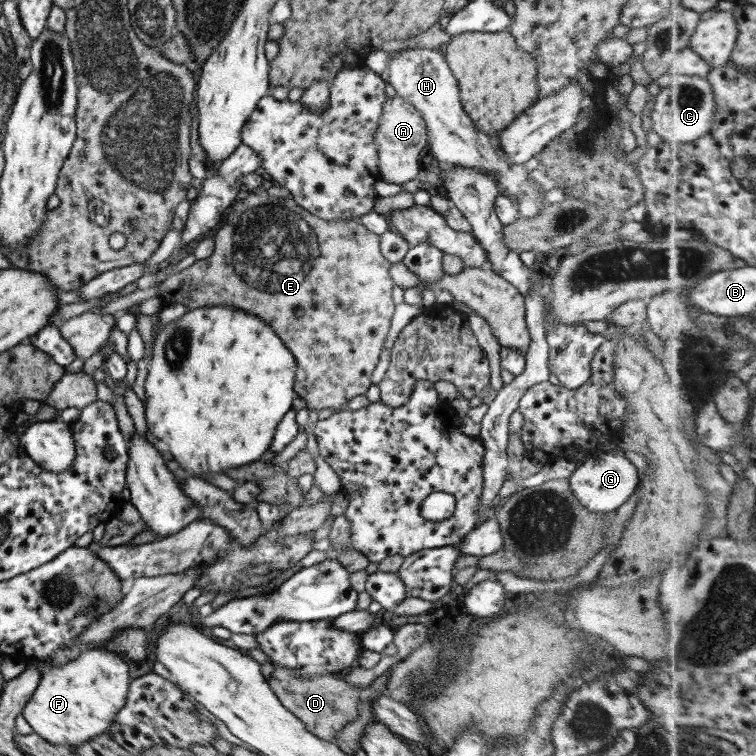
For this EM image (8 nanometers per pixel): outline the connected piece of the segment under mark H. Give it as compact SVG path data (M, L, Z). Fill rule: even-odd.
M415 48L408 51L395 53L388 58L385 70L382 74L383 79L393 87L395 94L413 105L414 109L418 110L421 118L426 126L426 135L429 150L434 158L441 165L445 166L464 166L470 169L479 169L490 175L496 176L498 182L497 188L502 192L507 192L507 198L517 197L518 216L523 218L531 218L533 215L538 215L541 209L544 209L548 204L541 201L541 191L535 183L531 183L527 179L527 171L522 164L508 164L504 161L502 150L496 146L496 141L493 137L476 129L471 119L465 114L459 100L459 91L457 81L453 78L444 55L441 50Z

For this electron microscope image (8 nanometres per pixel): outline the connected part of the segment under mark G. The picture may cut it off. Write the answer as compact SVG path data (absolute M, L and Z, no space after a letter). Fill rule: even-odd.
M622 449L613 451L591 452L585 460L577 463L568 477L568 489L579 501L579 504L589 512L611 512L619 508L631 496L638 486L638 471L636 466L626 457Z

